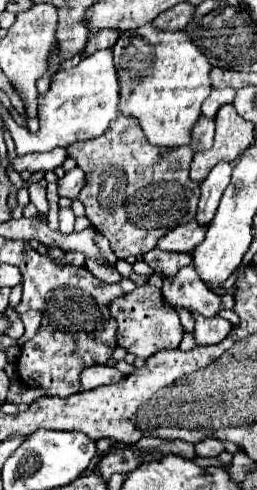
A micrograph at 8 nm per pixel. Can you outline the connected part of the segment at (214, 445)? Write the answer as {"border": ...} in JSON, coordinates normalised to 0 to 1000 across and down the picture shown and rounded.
{"border":[[[805,894],[805,898],[774,902],[774,906],[759,906],[759,922],[774,931],[852,931],[868,918],[875,918],[875,910],[844,894]]]}

